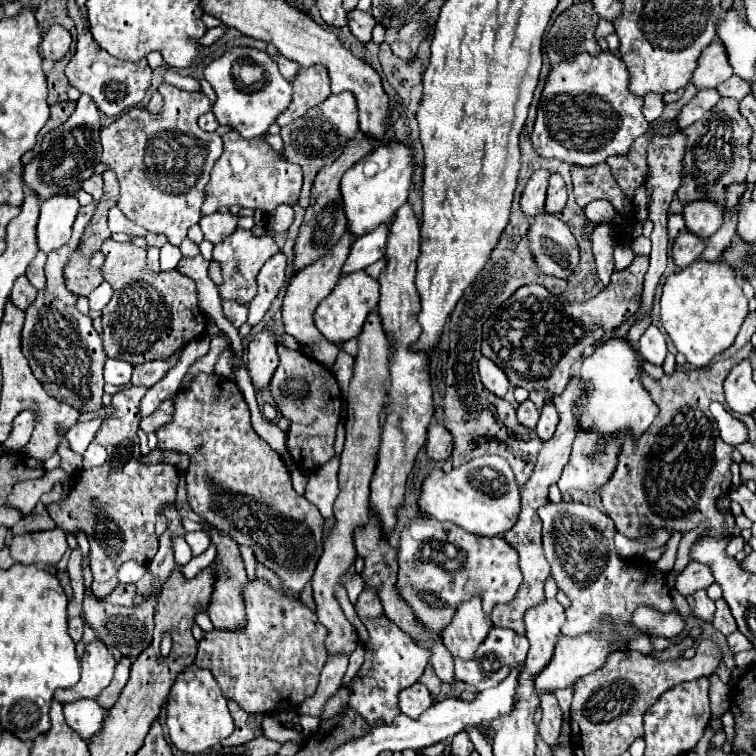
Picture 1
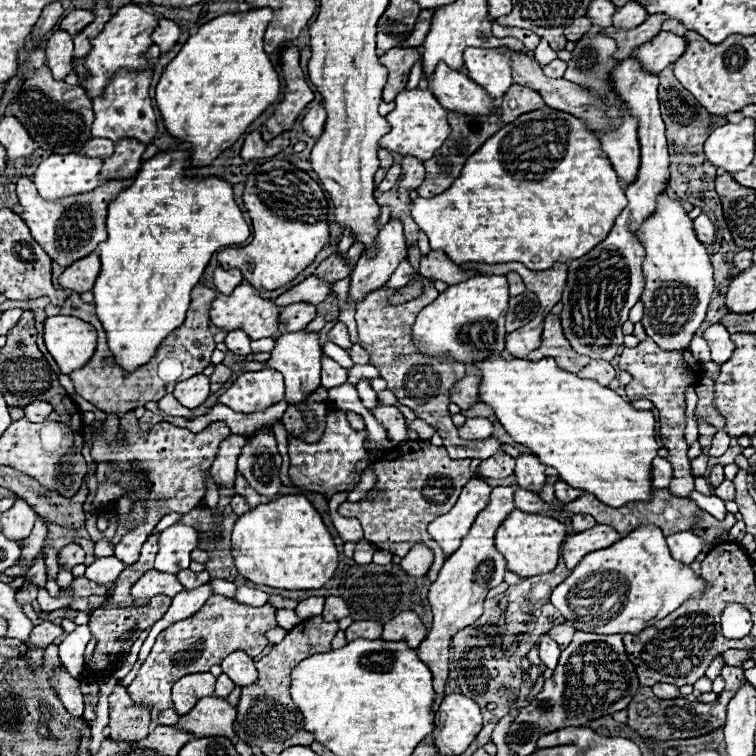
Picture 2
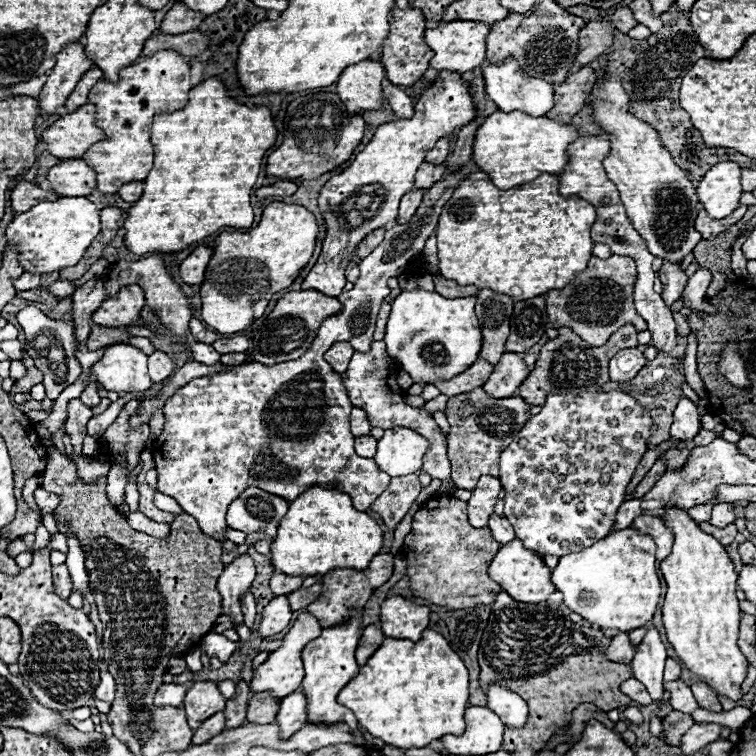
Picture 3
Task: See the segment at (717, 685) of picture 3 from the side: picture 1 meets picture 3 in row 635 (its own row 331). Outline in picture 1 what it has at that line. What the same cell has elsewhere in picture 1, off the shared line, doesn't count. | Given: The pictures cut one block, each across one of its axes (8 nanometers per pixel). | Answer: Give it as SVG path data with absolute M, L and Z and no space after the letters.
M696 260L688 268L670 274L662 286L662 300L660 300L662 326L668 332L670 340L674 342L676 350L684 354L686 360L696 368L706 366L716 354L720 354L734 342L738 334L738 326L742 326L746 314L748 314L748 300L742 294L742 286L738 284L736 274L724 262Z

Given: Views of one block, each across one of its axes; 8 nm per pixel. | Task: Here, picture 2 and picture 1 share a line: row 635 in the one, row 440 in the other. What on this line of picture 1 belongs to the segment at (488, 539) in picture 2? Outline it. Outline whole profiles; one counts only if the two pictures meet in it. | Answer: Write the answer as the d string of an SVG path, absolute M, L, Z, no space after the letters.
M434 422L428 428L428 442L426 442L426 452L430 458L446 462L452 458L454 452L454 436L448 432L448 428L444 428L442 424Z

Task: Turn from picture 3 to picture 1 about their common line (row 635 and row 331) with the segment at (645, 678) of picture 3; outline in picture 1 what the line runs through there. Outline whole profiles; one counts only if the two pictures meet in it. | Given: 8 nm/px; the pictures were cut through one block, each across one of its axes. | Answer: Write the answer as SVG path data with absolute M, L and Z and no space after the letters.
M650 324L650 328L640 338L638 348L640 348L644 360L648 360L650 364L656 364L656 366L664 364L664 358L666 358L666 340L664 340L662 332L656 326Z

